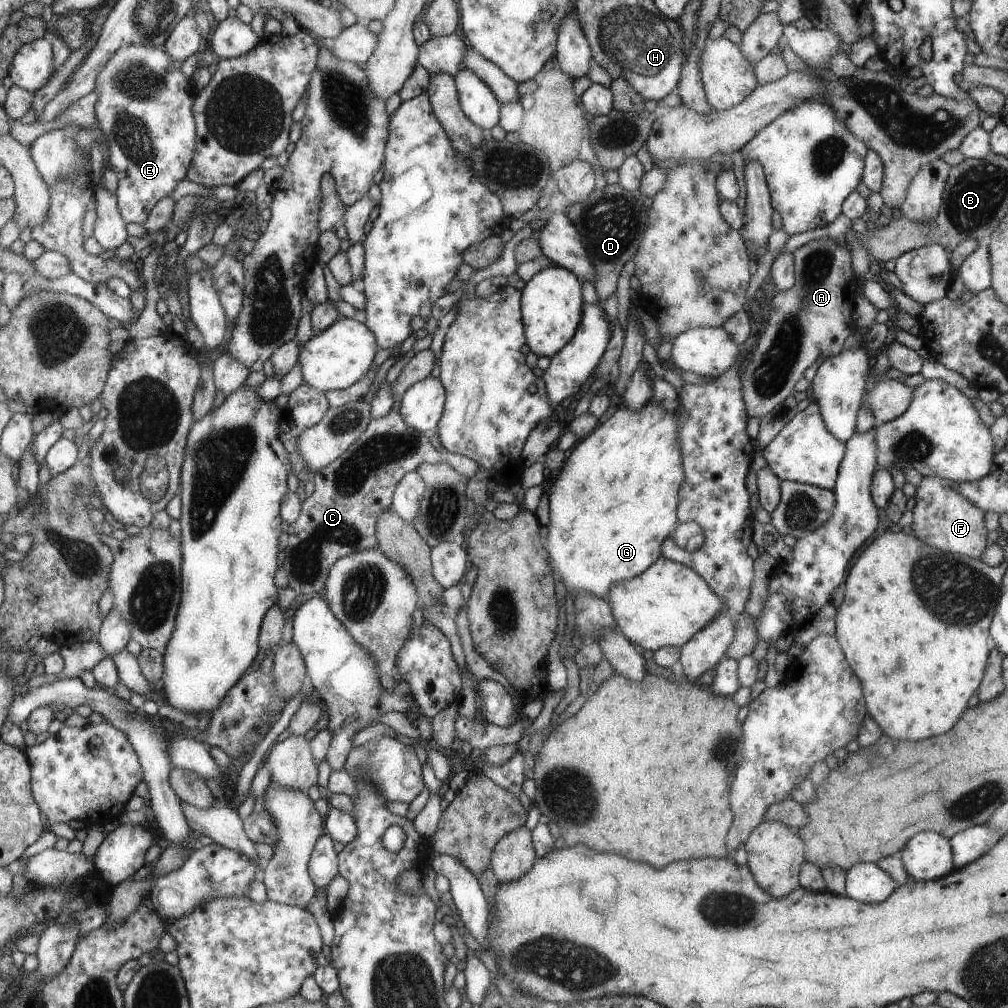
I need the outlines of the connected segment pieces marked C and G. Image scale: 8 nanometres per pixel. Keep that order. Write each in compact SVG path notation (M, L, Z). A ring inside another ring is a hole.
M394 405L385 416L371 420L357 438L338 458L323 466L312 475L314 490L300 504L300 514L295 522L288 524L285 550L282 550L282 566L287 574L287 587L296 594L321 594L328 578L329 568L339 558L349 556L351 552L376 548L376 521L381 512L388 510L392 504L393 489L401 477L409 471L415 471L423 462L425 454L432 449L429 438L431 432L417 432L405 426L397 405Z
M649 398L649 402L645 406L641 406L639 410L629 410L624 407L613 412L607 420L596 426L584 440L581 440L571 450L567 459L564 460L563 466L554 473L556 480L551 483L547 493L549 522L547 522L547 536L545 536L545 550L549 554L551 572L555 572L561 578L561 582L568 591L574 594L587 592L587 594L604 599L613 584L617 584L621 580L629 580L648 569L649 565L652 565L660 556L660 544L669 538L673 529L676 528L676 506L679 504L679 490L684 479L683 475L681 450L677 446L677 422L675 422L673 410L665 410L661 403L656 402L654 398Z

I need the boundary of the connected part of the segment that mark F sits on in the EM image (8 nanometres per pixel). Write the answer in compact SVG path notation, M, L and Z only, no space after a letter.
M921 476L921 482L915 486L914 499L916 500L912 508L911 524L907 527L907 531L927 544L937 548L937 550L945 550L953 554L968 556L977 559L977 556L986 548L985 544L985 528L983 528L983 510L979 510L977 506L973 506L967 498L963 498L955 488L955 482L939 476Z

